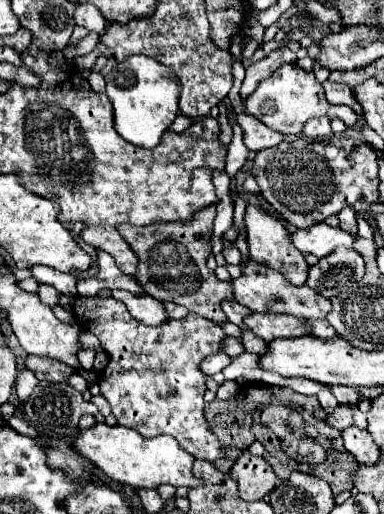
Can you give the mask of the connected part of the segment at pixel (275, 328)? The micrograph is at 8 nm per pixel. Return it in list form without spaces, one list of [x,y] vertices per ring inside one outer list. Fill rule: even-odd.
[[[251,313],[245,325],[263,341],[275,341],[283,337],[309,335],[309,321],[293,315],[273,315],[273,313]]]

